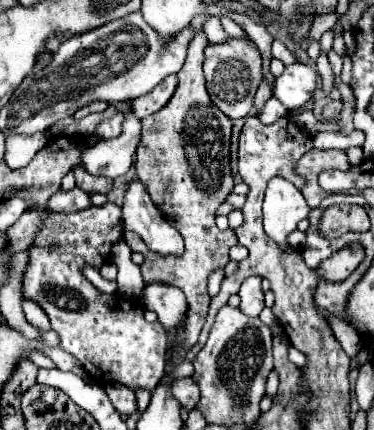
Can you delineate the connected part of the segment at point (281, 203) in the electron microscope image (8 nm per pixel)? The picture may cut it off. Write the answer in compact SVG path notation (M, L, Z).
M273 178L267 184L263 200L263 226L265 232L279 244L279 248L289 250L289 234L297 230L297 224L309 216L311 208L305 202L301 190L297 190L285 178Z

